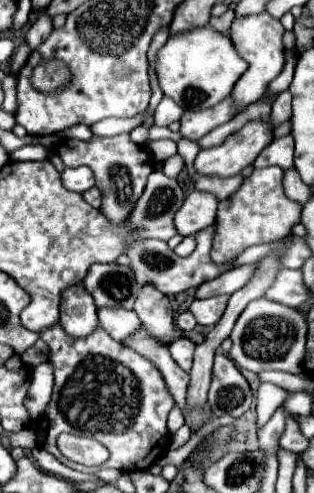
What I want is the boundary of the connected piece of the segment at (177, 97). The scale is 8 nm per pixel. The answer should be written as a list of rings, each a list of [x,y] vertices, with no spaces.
[[[209,26],[169,36],[167,44],[157,54],[159,86],[165,96],[173,98],[183,110],[203,110],[225,100],[237,78],[247,70],[247,62],[235,52],[229,36],[211,30]]]

